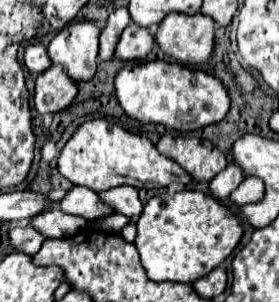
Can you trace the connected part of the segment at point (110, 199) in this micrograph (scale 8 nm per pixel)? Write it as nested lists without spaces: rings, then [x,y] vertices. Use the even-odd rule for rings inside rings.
[[[123,184],[119,188],[109,188],[109,190],[101,192],[99,198],[116,209],[118,213],[129,218],[132,218],[136,214],[141,214],[143,210],[137,188],[131,188],[129,184]]]

